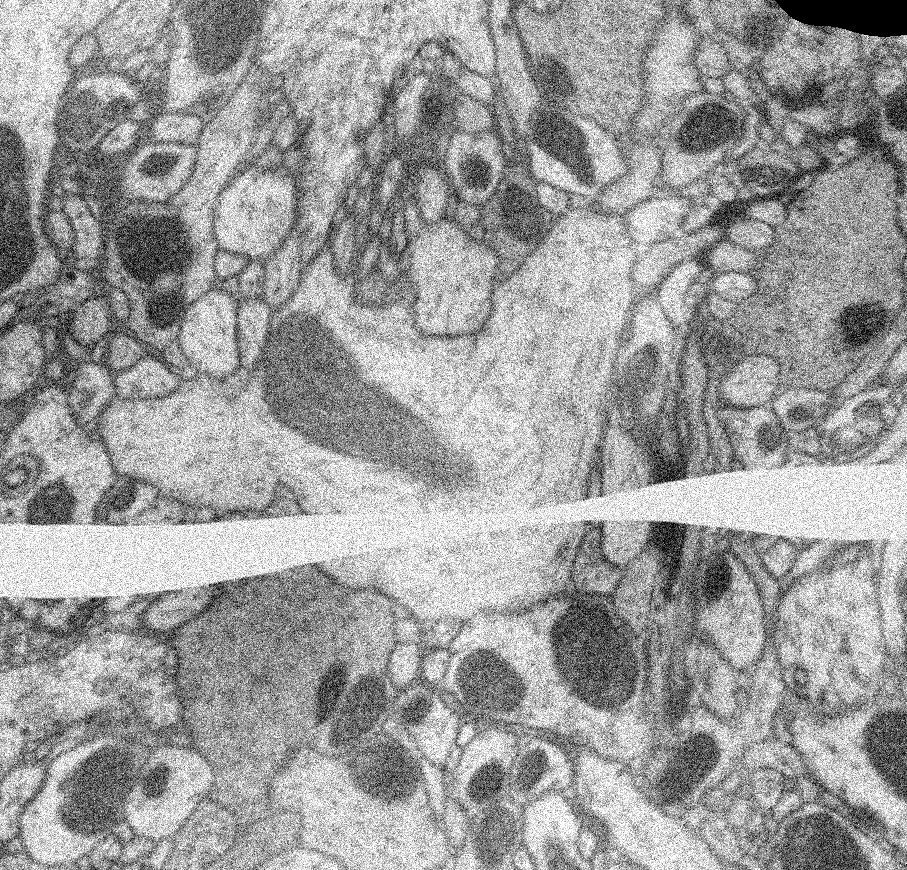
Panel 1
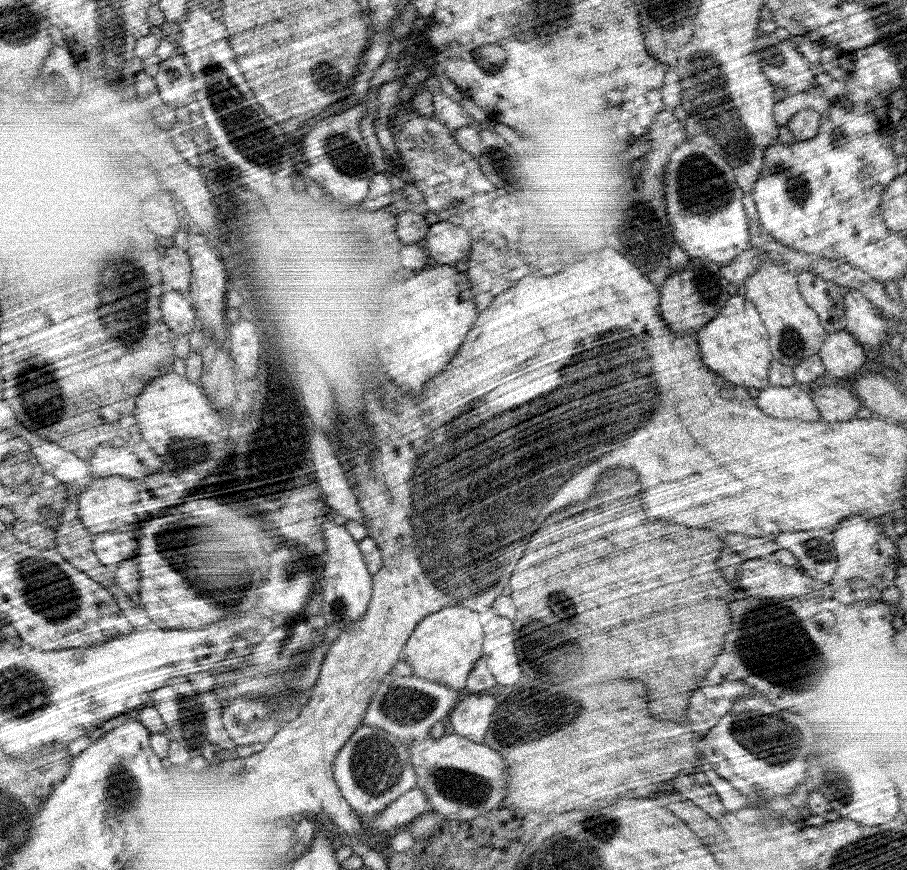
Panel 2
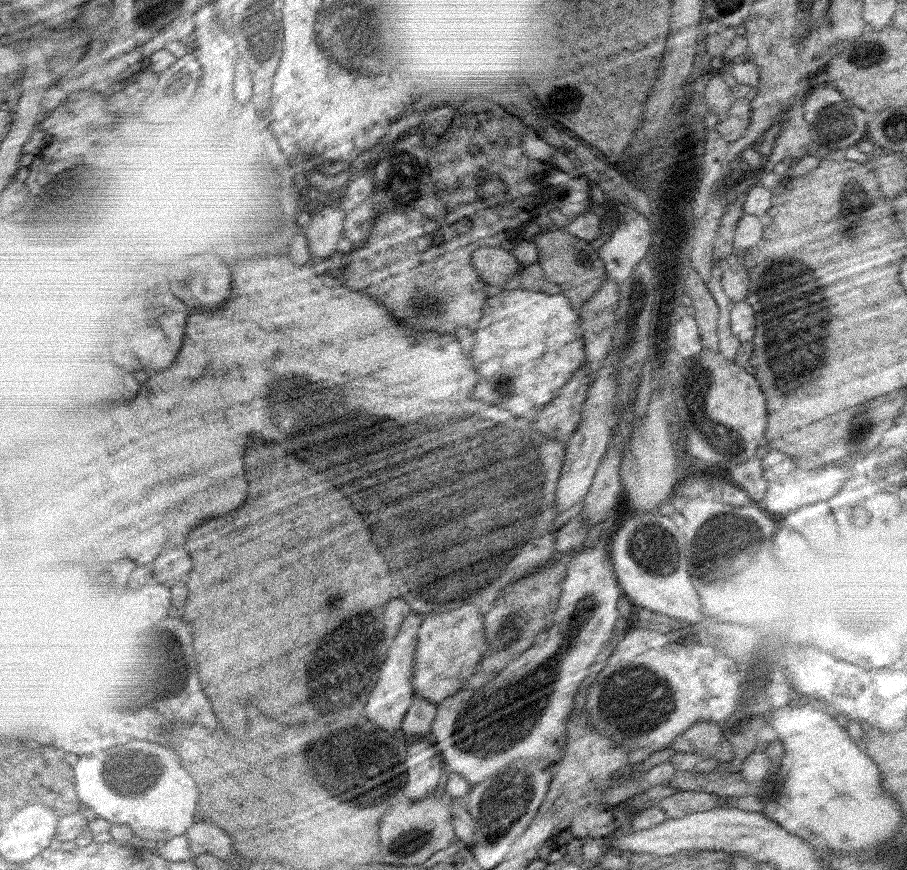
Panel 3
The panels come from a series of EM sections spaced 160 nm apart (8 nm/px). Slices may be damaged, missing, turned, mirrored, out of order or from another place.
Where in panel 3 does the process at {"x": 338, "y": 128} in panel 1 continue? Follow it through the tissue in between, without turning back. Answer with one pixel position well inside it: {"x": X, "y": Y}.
{"x": 350, "y": 54}

